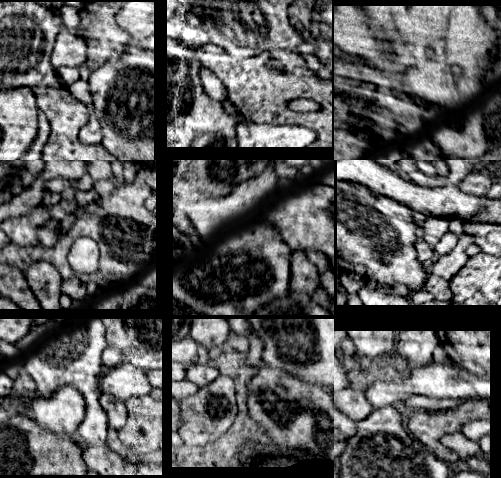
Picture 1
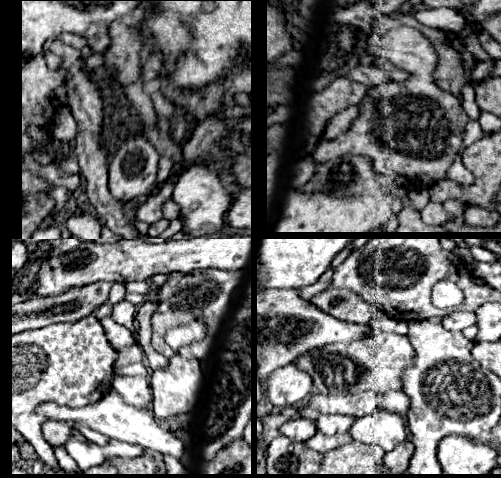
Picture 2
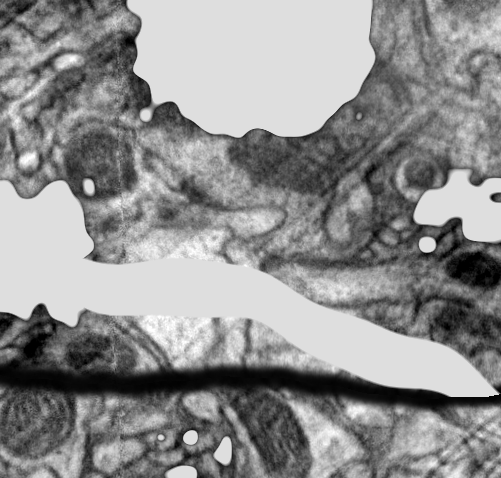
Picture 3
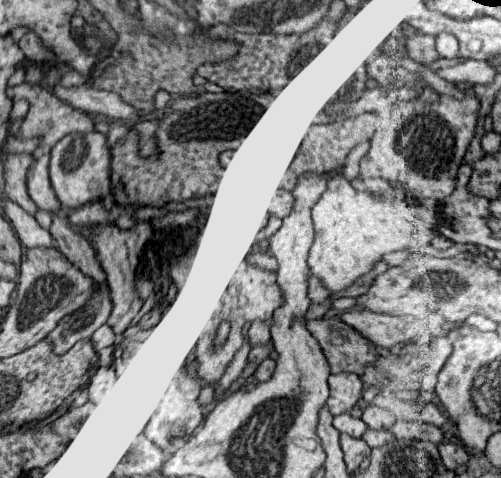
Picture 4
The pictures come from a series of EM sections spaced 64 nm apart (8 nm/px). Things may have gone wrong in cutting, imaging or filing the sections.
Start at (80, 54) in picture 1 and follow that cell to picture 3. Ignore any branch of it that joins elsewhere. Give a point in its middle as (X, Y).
(25, 134)

